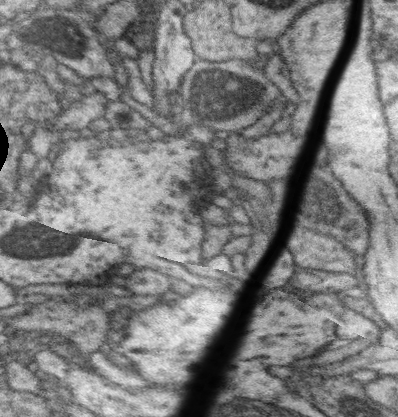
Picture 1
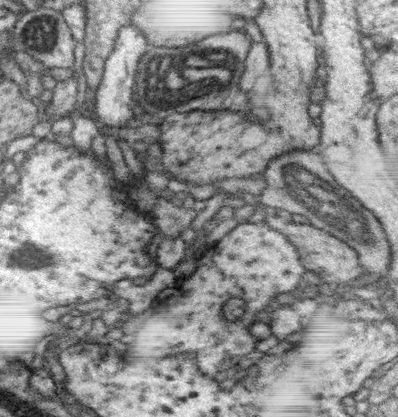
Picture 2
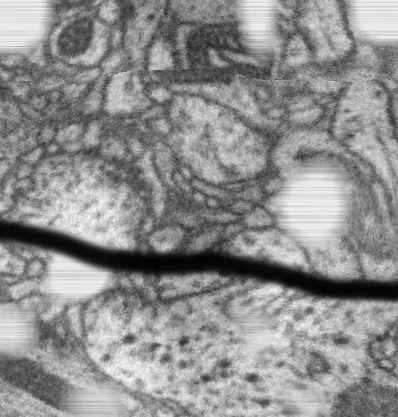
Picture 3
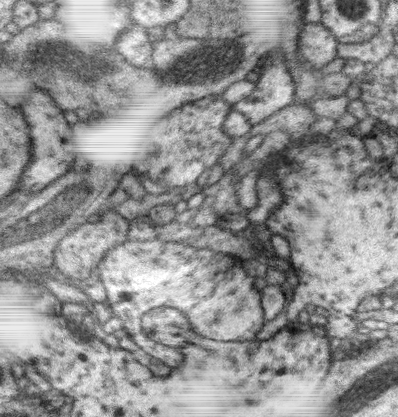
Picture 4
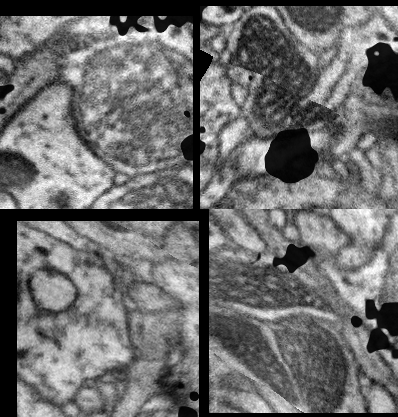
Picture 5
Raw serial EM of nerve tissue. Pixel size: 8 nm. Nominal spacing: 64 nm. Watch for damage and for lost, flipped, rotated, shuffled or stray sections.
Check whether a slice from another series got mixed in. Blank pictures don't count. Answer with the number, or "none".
5

